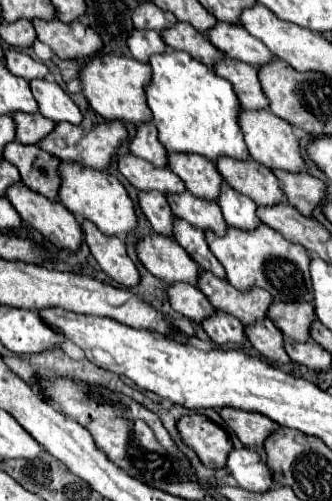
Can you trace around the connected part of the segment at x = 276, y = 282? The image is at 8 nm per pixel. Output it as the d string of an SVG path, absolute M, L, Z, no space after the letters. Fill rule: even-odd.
M268 225L258 227L258 231L238 231L230 227L224 237L206 233L206 241L216 259L224 265L228 283L240 291L250 291L252 287L262 287L274 295L274 301L284 303L306 303L314 299L312 279L310 279L310 255L302 245L286 241L278 231Z

